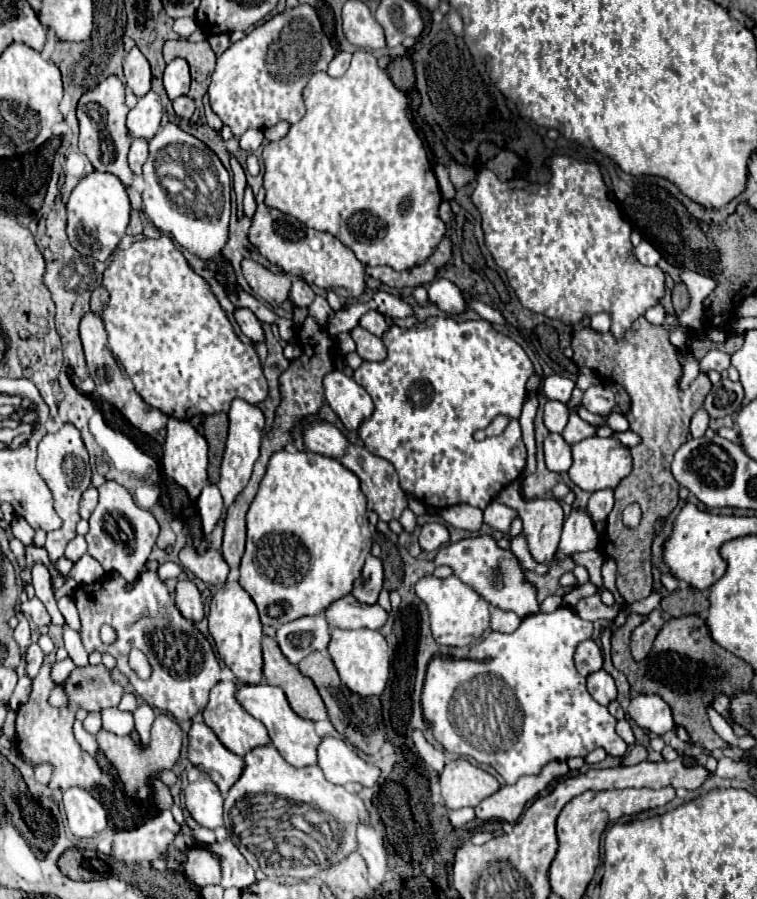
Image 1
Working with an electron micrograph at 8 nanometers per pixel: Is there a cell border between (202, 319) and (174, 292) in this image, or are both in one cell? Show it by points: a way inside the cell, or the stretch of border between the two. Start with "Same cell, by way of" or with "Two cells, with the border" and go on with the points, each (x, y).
Same cell, by way of (180, 290)

